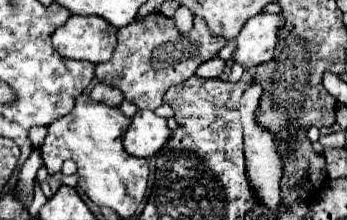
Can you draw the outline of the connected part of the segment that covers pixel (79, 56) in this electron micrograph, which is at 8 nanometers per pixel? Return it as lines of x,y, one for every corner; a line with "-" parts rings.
70,16
68,22
52,34
52,44
64,58
100,64
112,58
116,28
98,16

